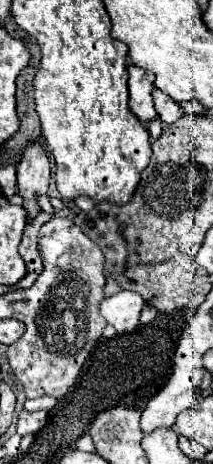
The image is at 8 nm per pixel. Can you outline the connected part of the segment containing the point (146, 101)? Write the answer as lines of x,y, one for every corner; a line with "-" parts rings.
127,64
127,72
129,72
129,106
131,112
141,120
141,122
149,122
153,118
157,118
157,112
153,110
153,100
151,100
151,92
153,92
153,74
147,70
139,70
133,64

